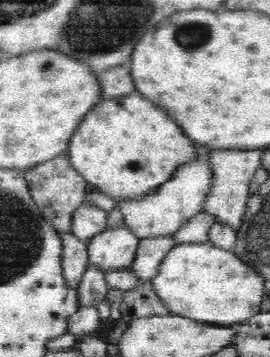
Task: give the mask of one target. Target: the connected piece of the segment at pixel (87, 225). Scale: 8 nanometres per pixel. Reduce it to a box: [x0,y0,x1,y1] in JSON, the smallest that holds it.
[70,202,107,243]

